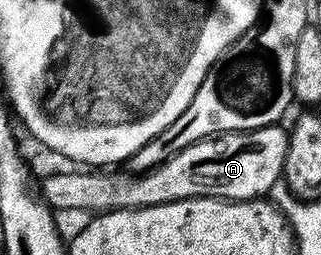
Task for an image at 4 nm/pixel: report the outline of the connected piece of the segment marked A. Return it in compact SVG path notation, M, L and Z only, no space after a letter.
M274 125L271 127L260 127L259 129L251 129L250 131L222 131L219 135L210 135L207 139L200 139L195 141L191 145L187 145L182 151L177 151L176 154L171 156L167 161L159 164L157 167L152 167L145 172L128 173L121 171L123 169L111 169L109 173L72 173L72 171L66 171L64 173L53 174L42 178L41 185L41 197L42 200L54 210L59 209L95 209L94 211L106 211L106 210L125 210L127 208L135 207L148 207L155 204L163 204L179 199L195 199L198 197L216 197L218 199L256 199L258 197L268 196L271 185L275 185L279 182L279 178L285 169L285 154L287 153L287 145L289 144L289 132L284 126Z

